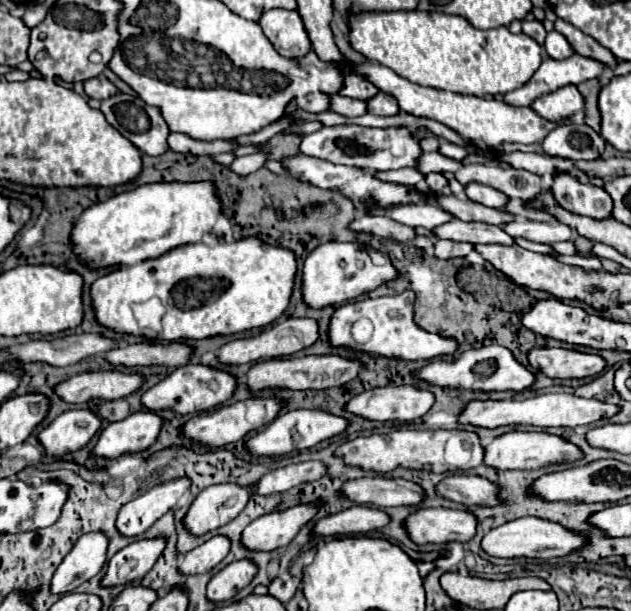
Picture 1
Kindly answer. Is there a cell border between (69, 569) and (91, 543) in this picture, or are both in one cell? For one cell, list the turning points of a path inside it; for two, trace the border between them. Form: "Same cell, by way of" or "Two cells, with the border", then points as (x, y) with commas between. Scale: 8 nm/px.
Same cell, by way of (86, 560)

